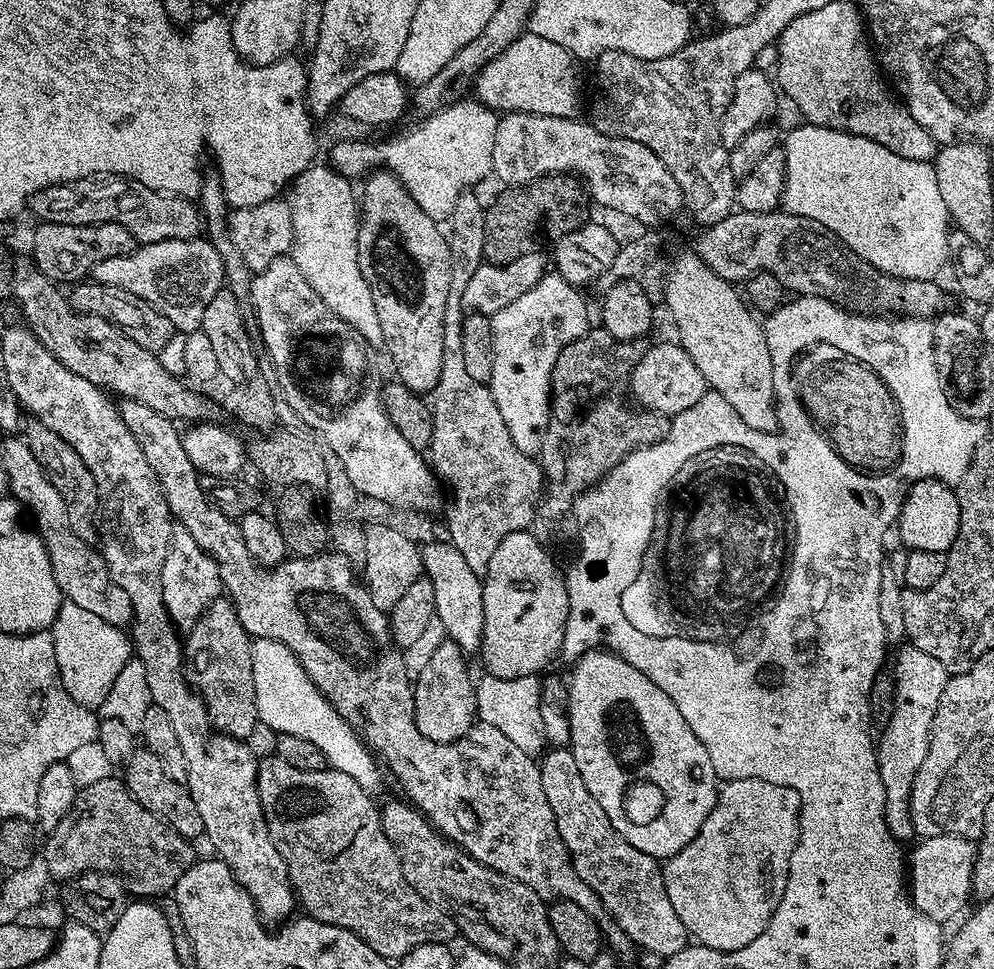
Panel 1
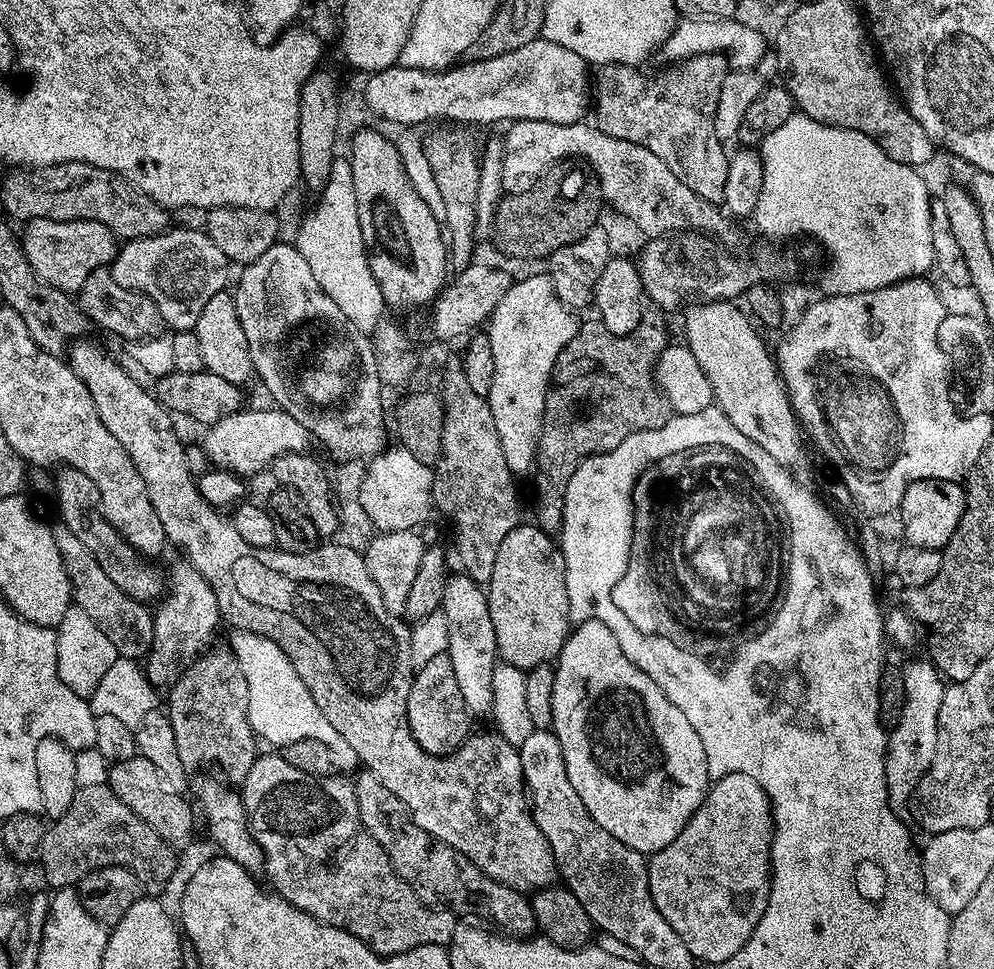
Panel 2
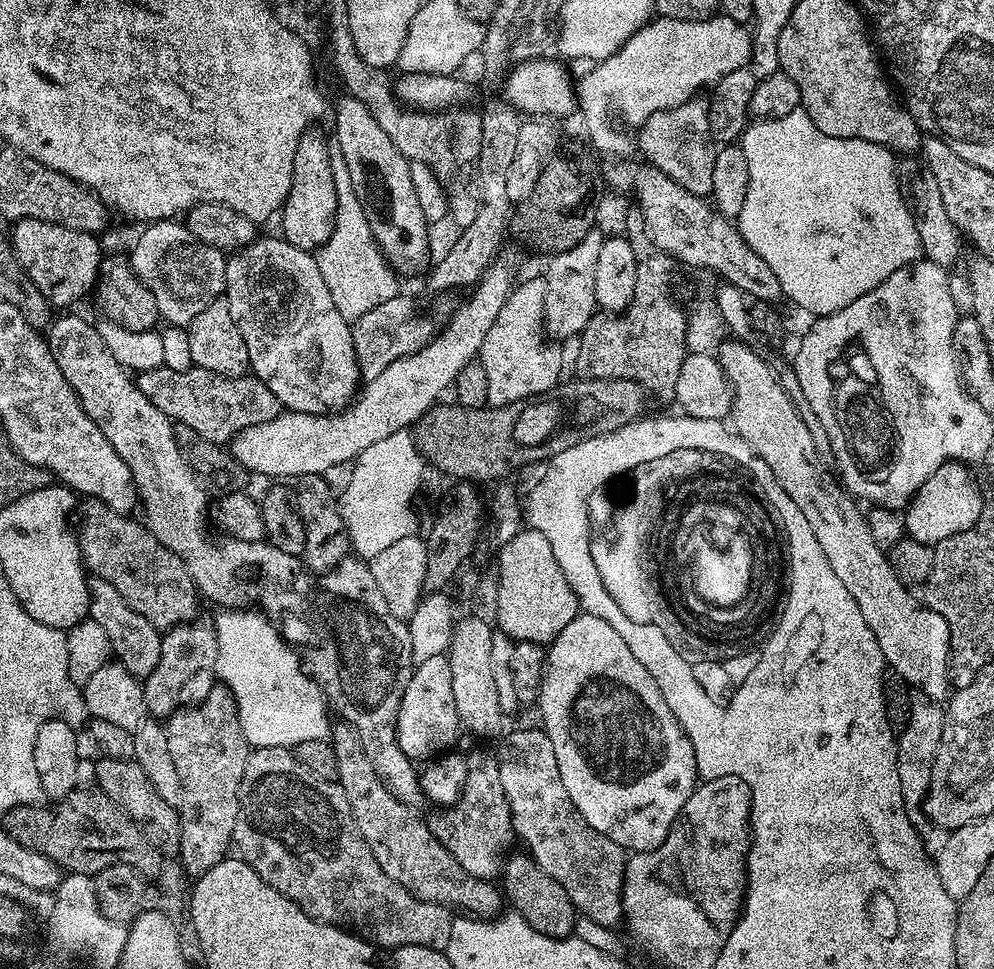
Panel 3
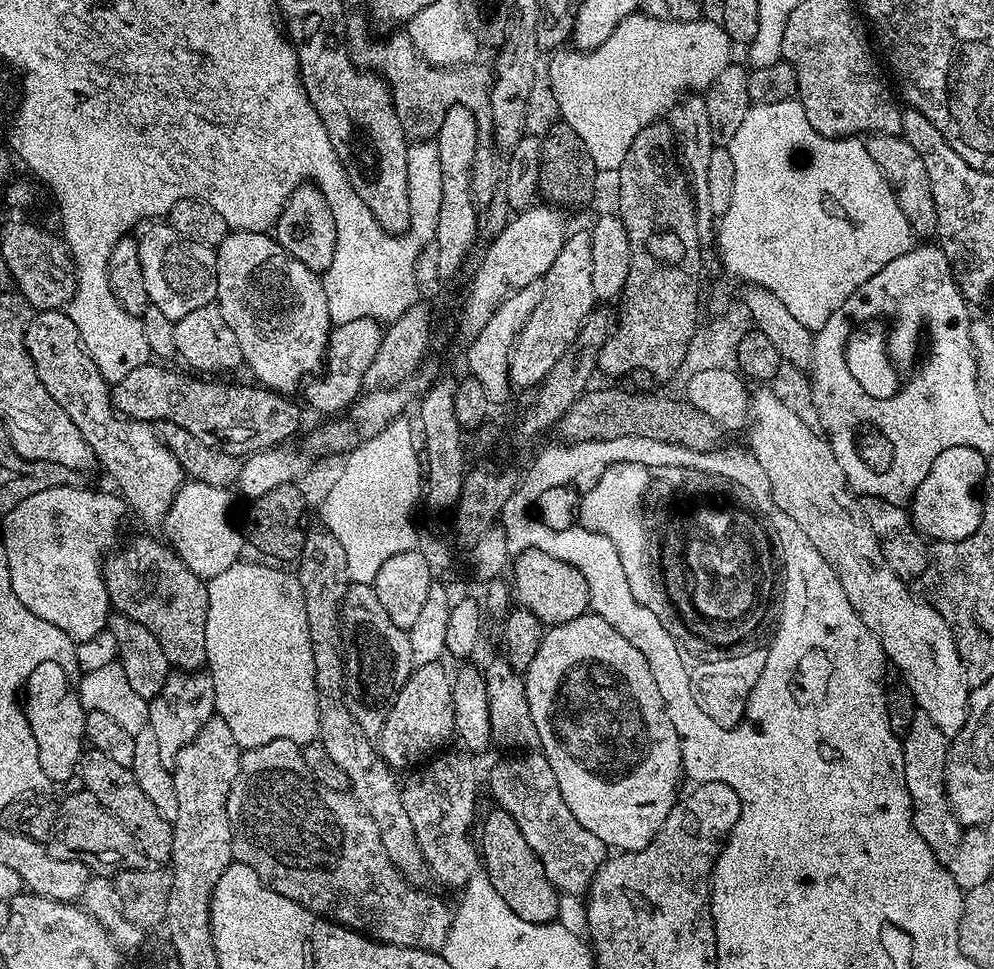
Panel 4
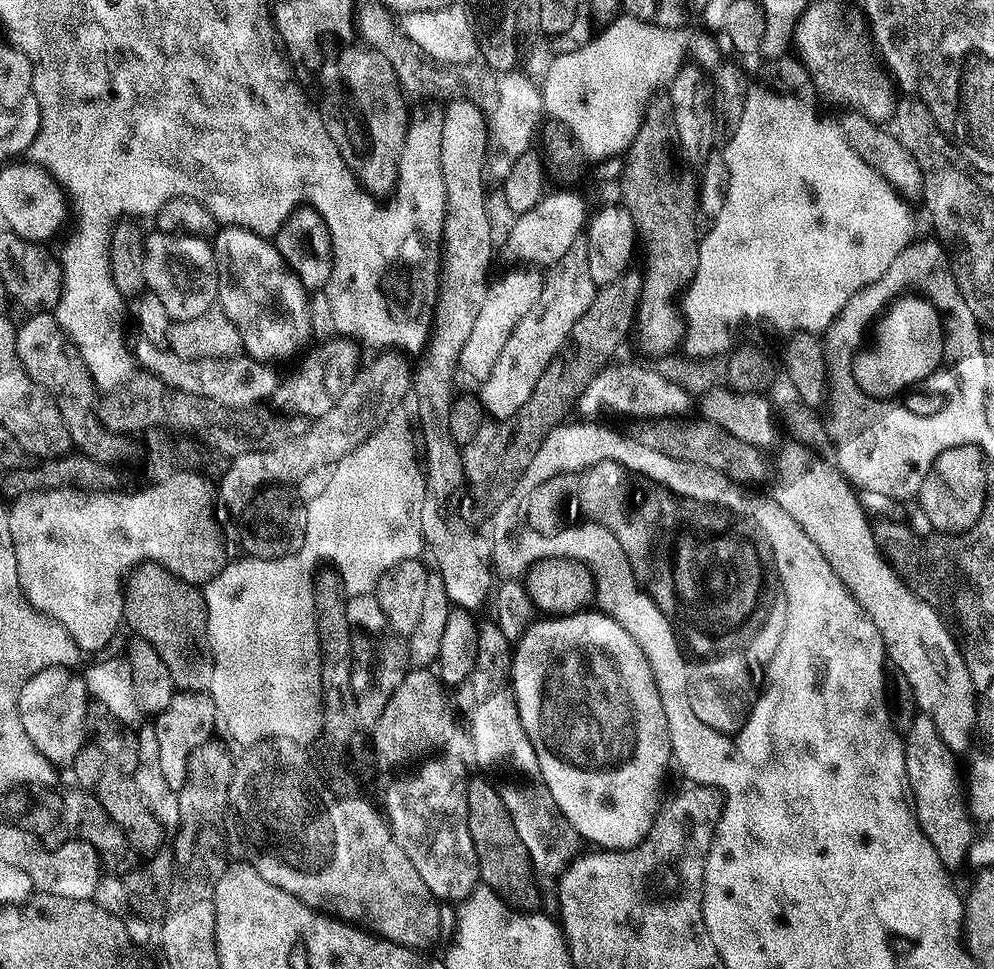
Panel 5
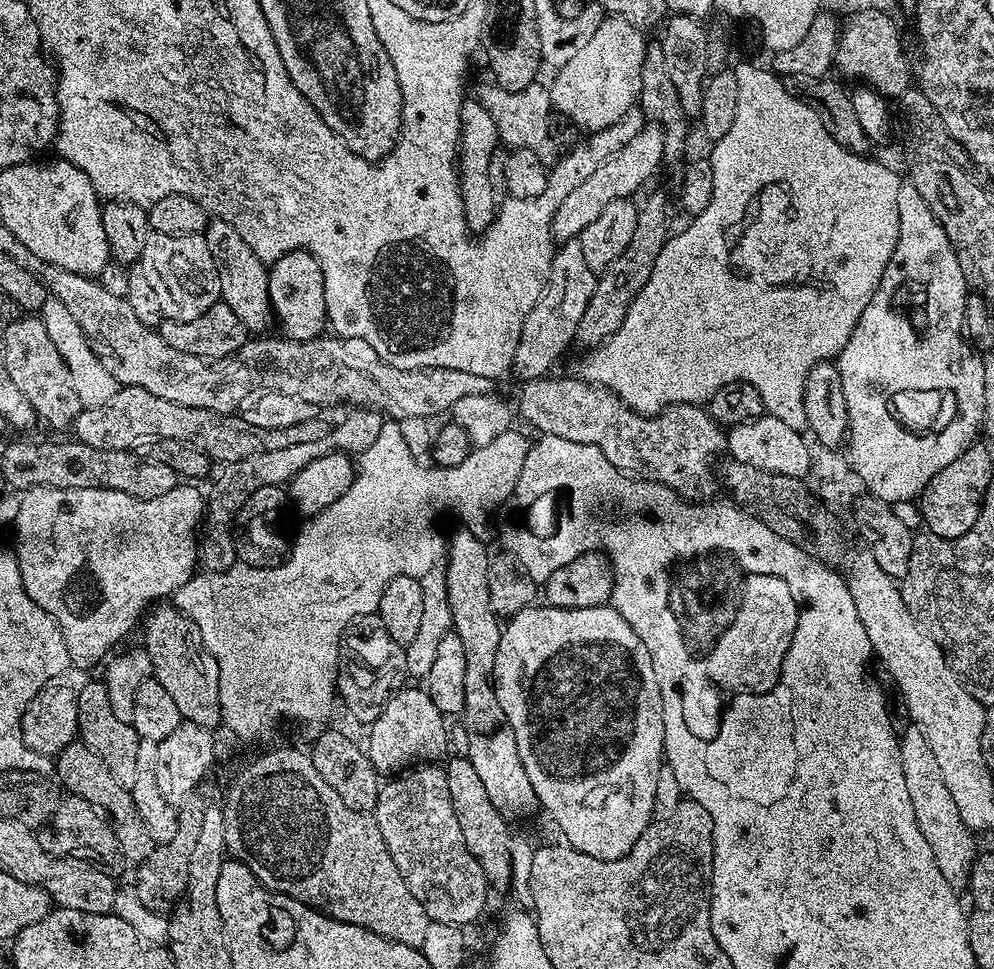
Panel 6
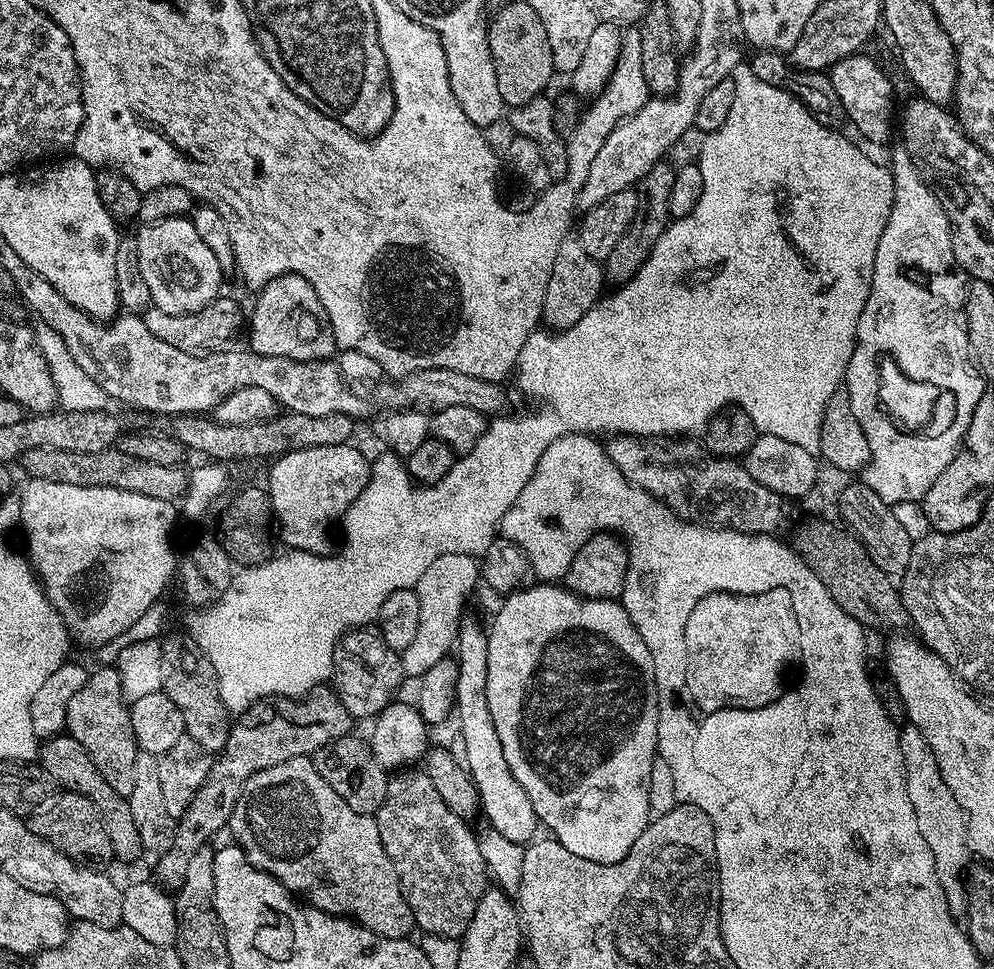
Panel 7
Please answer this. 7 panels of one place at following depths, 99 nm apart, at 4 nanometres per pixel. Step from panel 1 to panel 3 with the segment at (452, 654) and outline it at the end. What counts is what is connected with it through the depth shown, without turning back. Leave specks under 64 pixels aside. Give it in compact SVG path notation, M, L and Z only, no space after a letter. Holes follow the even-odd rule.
M447 655L419 661L412 669L412 677L398 706L396 737L398 746L402 746L402 754L413 762L428 762L447 753L459 736L462 736L462 725L458 706L454 706L454 685Z

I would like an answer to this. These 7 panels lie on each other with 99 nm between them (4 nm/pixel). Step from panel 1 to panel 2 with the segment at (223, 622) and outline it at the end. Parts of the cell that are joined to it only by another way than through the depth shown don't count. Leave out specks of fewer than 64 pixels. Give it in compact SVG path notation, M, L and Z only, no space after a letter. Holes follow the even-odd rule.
M209 647L185 670L182 678L167 689L166 715L170 726L174 726L178 758L182 758L182 766L189 774L196 774L207 764L217 764L228 775L229 785L240 786L258 755L258 737L248 721L250 686L246 686L242 666L238 666L231 647L216 647Z

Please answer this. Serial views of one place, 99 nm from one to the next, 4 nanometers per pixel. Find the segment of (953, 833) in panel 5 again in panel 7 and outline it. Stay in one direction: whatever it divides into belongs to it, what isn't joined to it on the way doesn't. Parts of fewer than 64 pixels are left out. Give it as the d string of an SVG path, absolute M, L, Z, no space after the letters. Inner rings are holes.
M905 723L900 728L900 749L904 763L906 794L910 794L910 802L914 805L914 818L918 818L918 830L922 830L926 846L930 846L930 854L934 854L934 866L938 870L938 878L946 894L946 906L952 916L967 917L968 890L965 876L970 863L970 849L968 824L964 821L964 812L958 806L954 794L950 794L950 786L942 782L938 762L934 762L934 750L926 746L922 730L918 730L913 724Z

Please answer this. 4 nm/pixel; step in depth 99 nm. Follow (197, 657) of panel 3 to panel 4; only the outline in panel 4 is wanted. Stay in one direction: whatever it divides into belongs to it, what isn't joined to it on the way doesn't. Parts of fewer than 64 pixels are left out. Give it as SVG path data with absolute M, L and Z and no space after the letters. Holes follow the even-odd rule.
M177 671L169 675L168 681L148 705L148 727L154 730L154 738L158 738L158 750L162 754L162 762L171 765L176 759L178 750L186 746L202 730L206 721L213 719L216 712L216 695L214 682L207 671Z

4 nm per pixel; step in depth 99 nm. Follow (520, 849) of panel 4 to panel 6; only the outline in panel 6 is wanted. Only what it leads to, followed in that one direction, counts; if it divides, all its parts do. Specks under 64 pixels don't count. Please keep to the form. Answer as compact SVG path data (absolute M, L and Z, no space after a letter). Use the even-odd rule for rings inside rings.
M467 755L454 756L447 761L444 773L454 814L458 814L458 826L462 826L462 838L466 838L466 850L470 850L478 866L482 866L482 874L488 880L489 889L507 889L512 882L512 859L508 848L512 845L513 837L508 836L509 821L504 819L498 806L490 802L482 778L474 771L474 766L469 762Z

